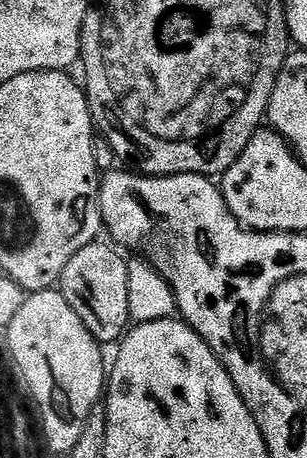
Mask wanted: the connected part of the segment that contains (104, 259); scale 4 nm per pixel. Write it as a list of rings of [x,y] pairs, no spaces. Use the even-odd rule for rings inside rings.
[[[93,244],[82,248],[66,264],[58,283],[61,296],[74,308],[82,324],[94,336],[94,340],[101,344],[119,343],[130,326],[128,316],[128,267],[127,261],[123,262],[117,251],[111,245],[100,246]]]

